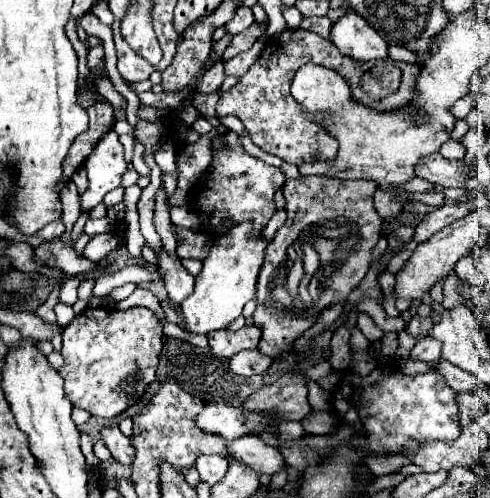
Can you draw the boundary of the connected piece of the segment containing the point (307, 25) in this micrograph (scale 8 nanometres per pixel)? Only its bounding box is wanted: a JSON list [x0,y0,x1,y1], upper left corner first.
[300,16,332,38]

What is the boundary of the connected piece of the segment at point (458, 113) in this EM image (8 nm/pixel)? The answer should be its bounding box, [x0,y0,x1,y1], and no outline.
[450,94,474,120]

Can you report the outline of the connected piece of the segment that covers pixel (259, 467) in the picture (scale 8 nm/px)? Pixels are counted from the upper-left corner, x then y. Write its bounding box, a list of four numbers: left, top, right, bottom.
[228,434,284,476]

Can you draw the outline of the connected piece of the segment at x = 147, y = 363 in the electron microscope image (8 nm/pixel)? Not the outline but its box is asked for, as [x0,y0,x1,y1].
[58,306,162,418]

